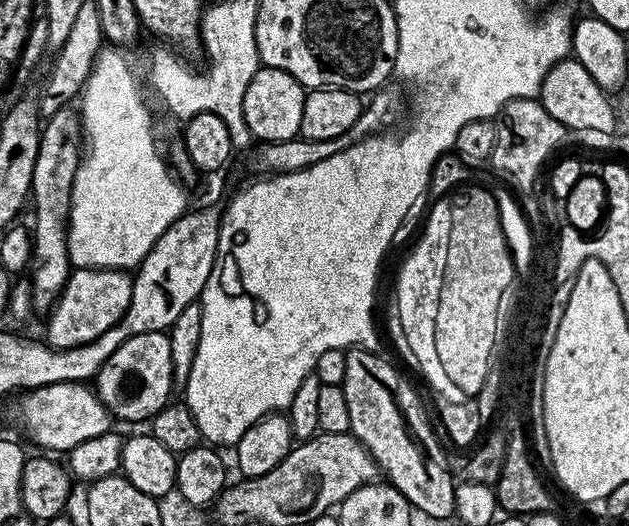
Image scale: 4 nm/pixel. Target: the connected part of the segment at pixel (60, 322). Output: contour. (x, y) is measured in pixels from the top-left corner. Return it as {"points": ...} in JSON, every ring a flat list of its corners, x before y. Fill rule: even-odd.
{"points":[[75,268,59,301,49,313,46,343,52,348,72,348,93,342,125,314,131,297,132,277,118,268]]}

